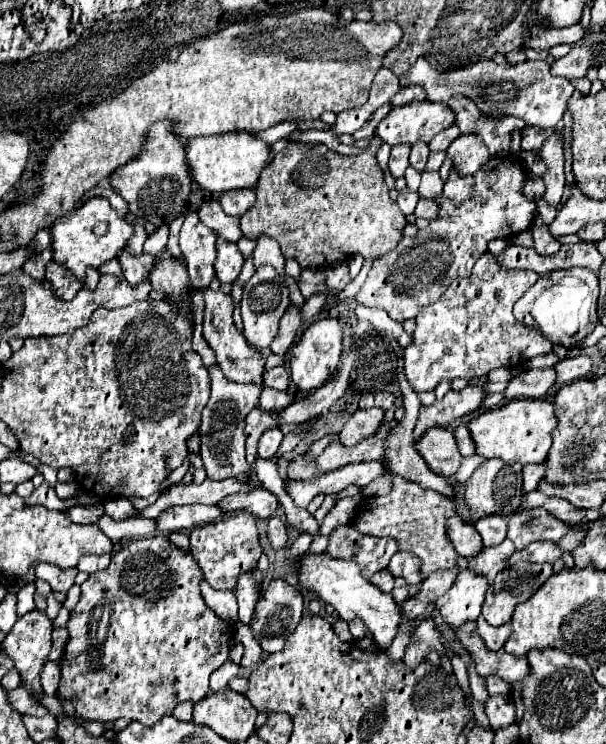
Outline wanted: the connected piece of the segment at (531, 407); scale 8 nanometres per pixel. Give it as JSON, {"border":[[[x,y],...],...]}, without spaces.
{"border":[[[515,399],[503,407],[489,409],[473,417],[467,427],[475,441],[477,455],[485,459],[499,457],[507,463],[543,463],[551,447],[551,431],[557,425],[553,415],[553,403],[549,399]]]}

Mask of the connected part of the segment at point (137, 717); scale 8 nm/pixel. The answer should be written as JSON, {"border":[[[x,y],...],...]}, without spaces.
{"border":[[[157,535],[153,539],[141,539],[141,541],[131,541],[117,553],[113,553],[111,563],[107,569],[93,573],[89,581],[81,585],[81,601],[69,611],[69,643],[65,647],[65,655],[61,659],[63,673],[61,673],[61,683],[57,689],[59,701],[69,701],[75,709],[75,715],[83,721],[99,721],[99,723],[113,723],[115,719],[131,719],[131,721],[141,721],[143,725],[155,725],[161,717],[171,715],[173,709],[183,703],[183,701],[201,701],[203,697],[209,695],[209,675],[219,669],[227,659],[229,659],[229,647],[233,641],[233,631],[227,621],[219,619],[215,611],[211,611],[199,591],[199,581],[201,581],[201,569],[195,563],[195,559],[189,553],[183,553],[177,545],[173,545],[169,539],[163,539],[163,535]]]}

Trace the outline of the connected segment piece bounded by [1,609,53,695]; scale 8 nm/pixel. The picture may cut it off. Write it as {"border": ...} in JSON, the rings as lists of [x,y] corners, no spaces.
{"border":[[[35,609],[21,617],[1,643],[3,651],[15,661],[23,683],[39,695],[43,693],[39,675],[51,653],[51,631],[51,619]]]}

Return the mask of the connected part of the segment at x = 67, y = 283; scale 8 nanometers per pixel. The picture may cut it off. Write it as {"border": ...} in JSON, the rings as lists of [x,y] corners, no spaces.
{"border":[[[49,261],[45,279],[53,283],[53,293],[65,301],[71,301],[83,287],[83,281],[79,281],[71,271],[67,271],[63,265],[55,261]]]}

